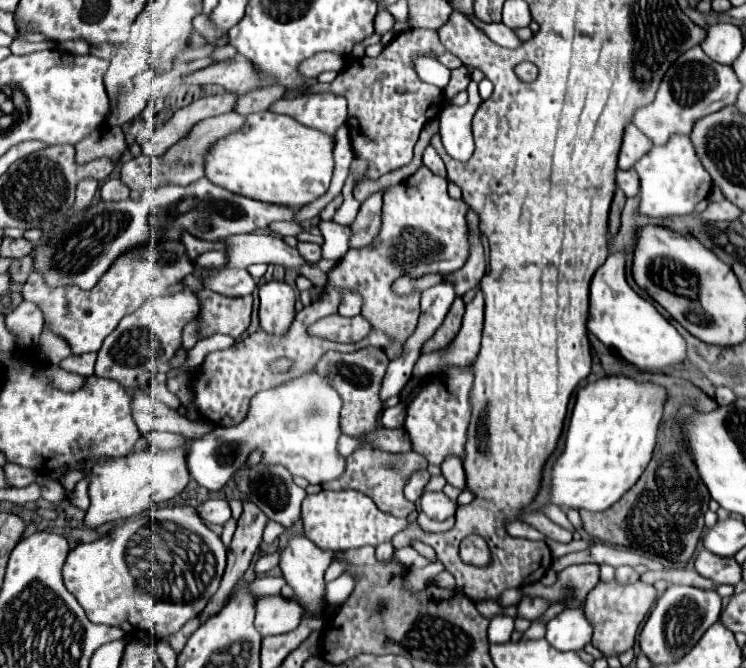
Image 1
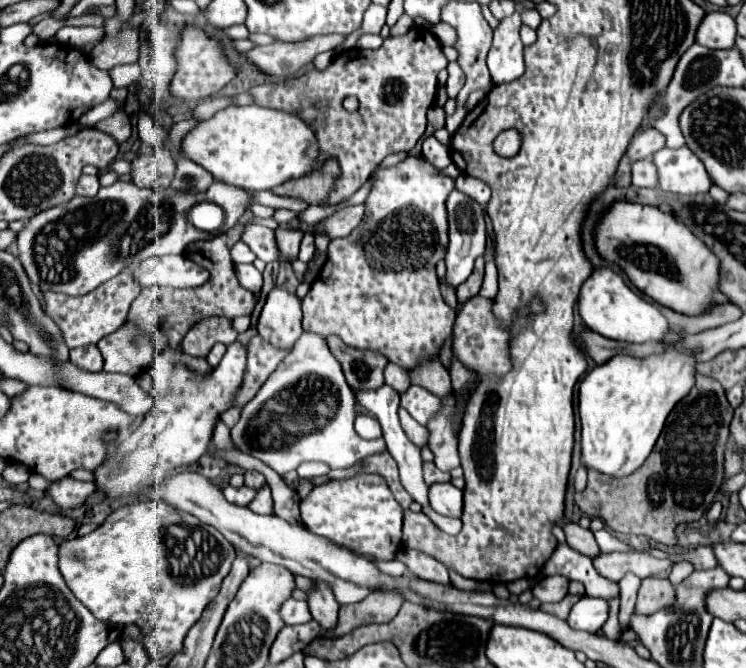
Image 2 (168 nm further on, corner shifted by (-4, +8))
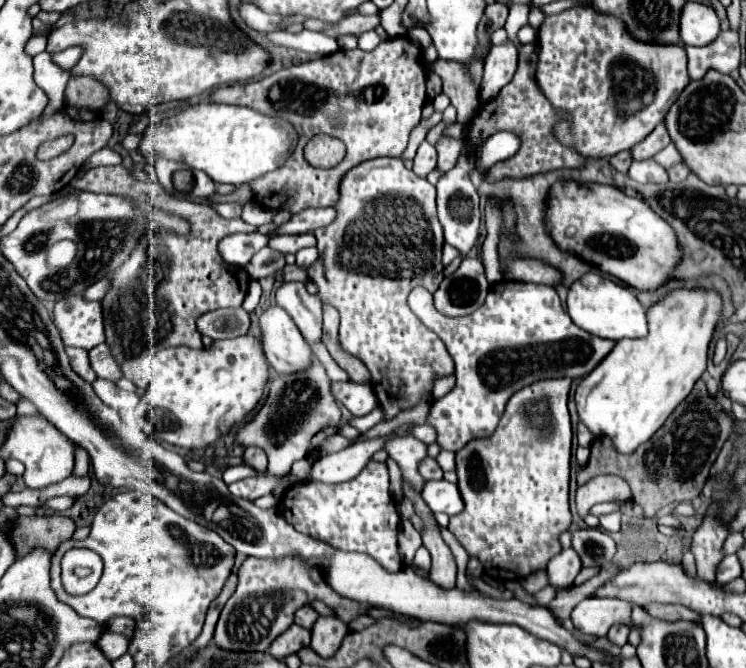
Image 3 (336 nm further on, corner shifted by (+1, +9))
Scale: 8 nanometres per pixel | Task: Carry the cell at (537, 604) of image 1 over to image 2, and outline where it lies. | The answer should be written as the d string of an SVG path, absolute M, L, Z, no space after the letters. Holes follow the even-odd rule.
M547 576L533 586L533 596L539 602L559 602L567 594L569 580L563 576Z

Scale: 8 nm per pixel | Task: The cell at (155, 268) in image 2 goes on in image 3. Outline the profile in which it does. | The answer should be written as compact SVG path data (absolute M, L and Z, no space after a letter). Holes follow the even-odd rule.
M102 279L102 281L94 283L92 287L88 287L82 295L86 301L100 301L106 295L106 291L108 291L108 279Z

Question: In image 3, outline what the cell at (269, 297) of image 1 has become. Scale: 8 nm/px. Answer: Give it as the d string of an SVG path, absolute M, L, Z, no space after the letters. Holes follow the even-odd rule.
M272 305L260 317L260 327L266 359L278 375L300 373L312 365L310 345L282 307Z

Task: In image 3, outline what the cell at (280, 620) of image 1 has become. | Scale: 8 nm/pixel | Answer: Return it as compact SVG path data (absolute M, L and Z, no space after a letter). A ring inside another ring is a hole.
M308 605L308 607L302 607L300 611L296 611L296 617L294 617L294 623L298 623L298 625L302 625L302 627L306 627L306 629L312 629L314 627L314 623L316 623L316 619L318 619L320 615Z

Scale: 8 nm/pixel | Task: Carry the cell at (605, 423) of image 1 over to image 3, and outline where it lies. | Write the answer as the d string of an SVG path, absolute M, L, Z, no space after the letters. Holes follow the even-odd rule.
M674 289L664 299L646 309L650 333L642 339L620 339L600 365L582 379L576 389L576 407L580 421L594 435L608 435L620 453L632 453L654 431L658 431L670 413L688 397L694 383L706 371L708 345L722 317L722 297L714 289Z

